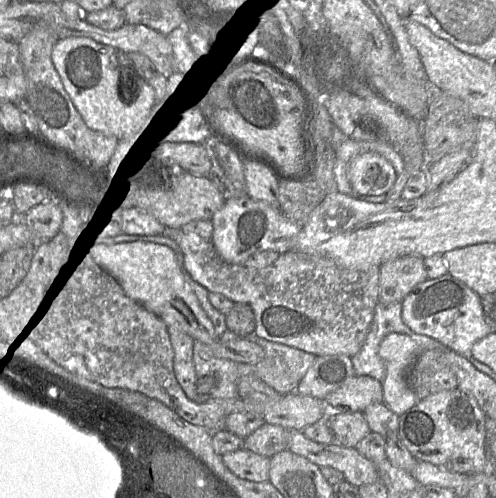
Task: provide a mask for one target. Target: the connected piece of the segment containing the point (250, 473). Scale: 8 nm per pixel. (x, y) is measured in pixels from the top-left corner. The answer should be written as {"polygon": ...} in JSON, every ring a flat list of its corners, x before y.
{"polygon":[[246,449,223,455,227,468,240,478,254,481,269,481,270,458]]}

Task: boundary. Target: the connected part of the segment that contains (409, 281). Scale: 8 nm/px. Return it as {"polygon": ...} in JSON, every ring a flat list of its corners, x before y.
{"polygon":[[416,255,398,257,379,267,379,302,402,302,418,284,428,279,423,258]]}

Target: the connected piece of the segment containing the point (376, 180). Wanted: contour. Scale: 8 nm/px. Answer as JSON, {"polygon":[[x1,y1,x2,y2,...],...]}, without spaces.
{"polygon":[[366,152,354,157,348,167,348,179,361,195,385,195,394,185,397,174,382,155]]}

